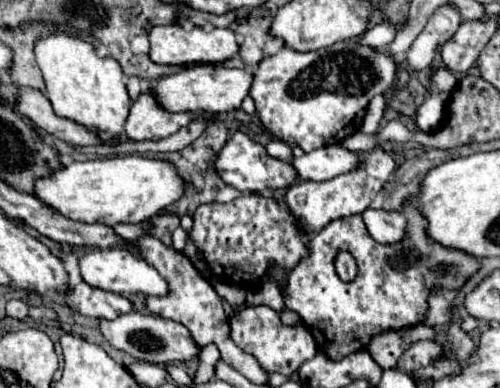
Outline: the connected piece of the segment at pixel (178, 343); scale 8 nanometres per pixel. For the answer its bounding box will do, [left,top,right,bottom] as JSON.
[100,312,200,366]

